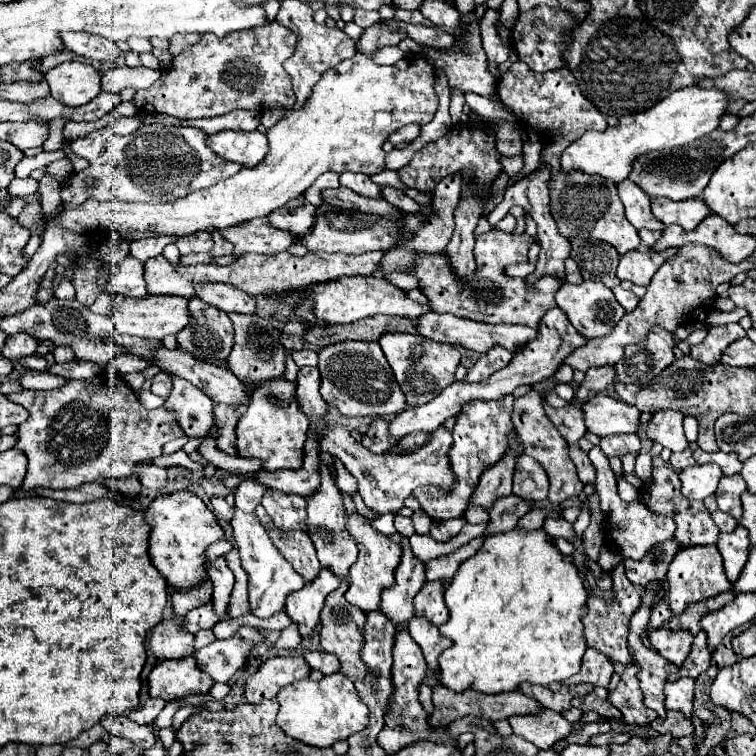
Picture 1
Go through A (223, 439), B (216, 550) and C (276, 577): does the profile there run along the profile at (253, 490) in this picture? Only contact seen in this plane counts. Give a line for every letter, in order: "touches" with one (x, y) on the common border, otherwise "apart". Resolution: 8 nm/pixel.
A: apart
B: apart
C: touches (244, 511)

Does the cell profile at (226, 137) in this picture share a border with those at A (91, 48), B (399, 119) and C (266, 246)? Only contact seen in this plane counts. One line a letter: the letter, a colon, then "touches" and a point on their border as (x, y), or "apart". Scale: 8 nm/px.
A: apart
B: touches (263, 155)
C: apart

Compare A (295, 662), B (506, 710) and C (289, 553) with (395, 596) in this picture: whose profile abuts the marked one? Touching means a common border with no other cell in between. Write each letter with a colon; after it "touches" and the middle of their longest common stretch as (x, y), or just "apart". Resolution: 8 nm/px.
A: apart
B: apart
C: apart

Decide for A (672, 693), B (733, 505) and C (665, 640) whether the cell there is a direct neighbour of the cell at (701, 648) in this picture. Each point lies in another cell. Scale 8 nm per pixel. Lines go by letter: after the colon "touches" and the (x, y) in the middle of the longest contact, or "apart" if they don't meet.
A: touches (685, 676)
B: apart
C: touches (688, 652)

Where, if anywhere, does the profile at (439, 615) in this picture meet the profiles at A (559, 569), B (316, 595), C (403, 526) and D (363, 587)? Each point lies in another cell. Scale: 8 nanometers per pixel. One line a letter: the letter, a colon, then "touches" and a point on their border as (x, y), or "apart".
A: touches (447, 608)
B: apart
C: apart
D: apart

